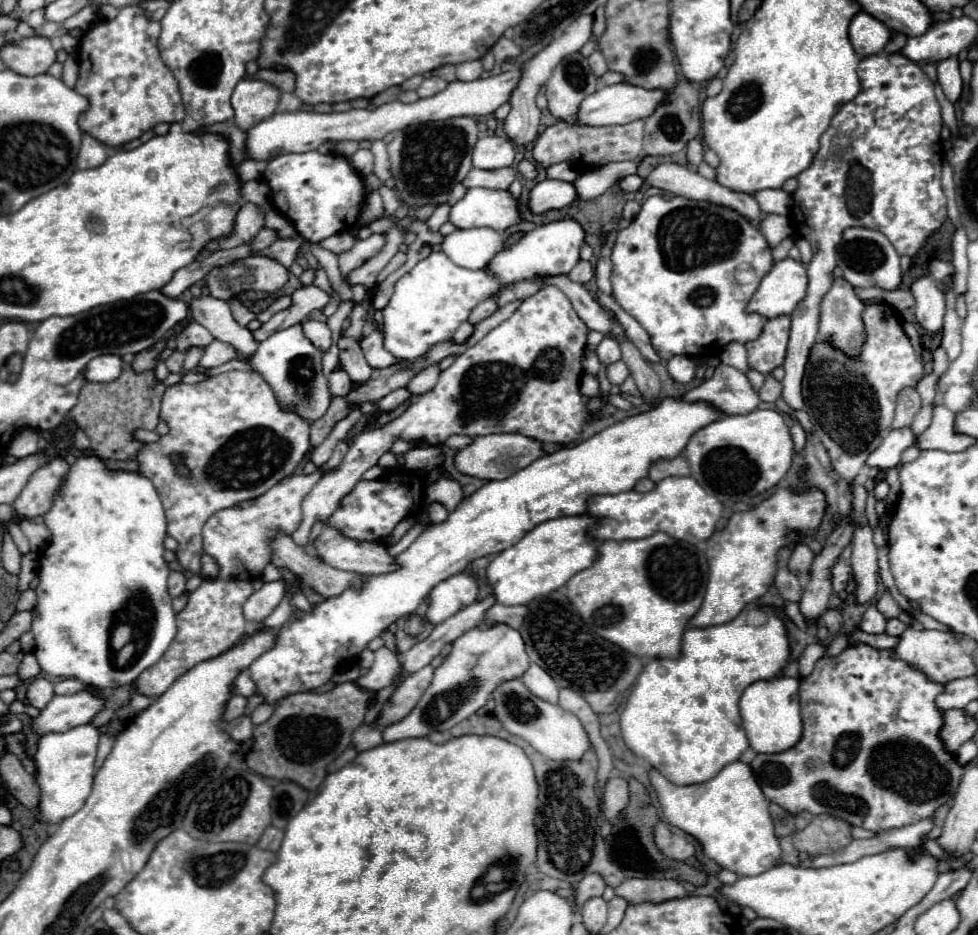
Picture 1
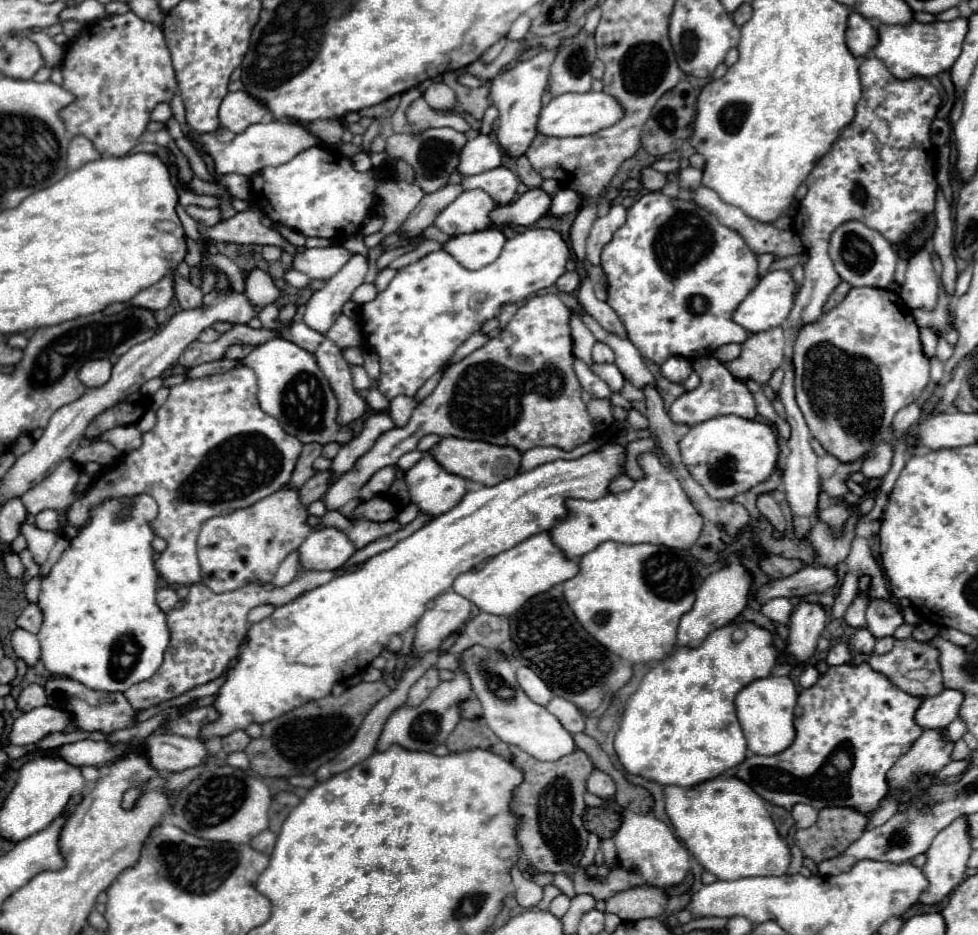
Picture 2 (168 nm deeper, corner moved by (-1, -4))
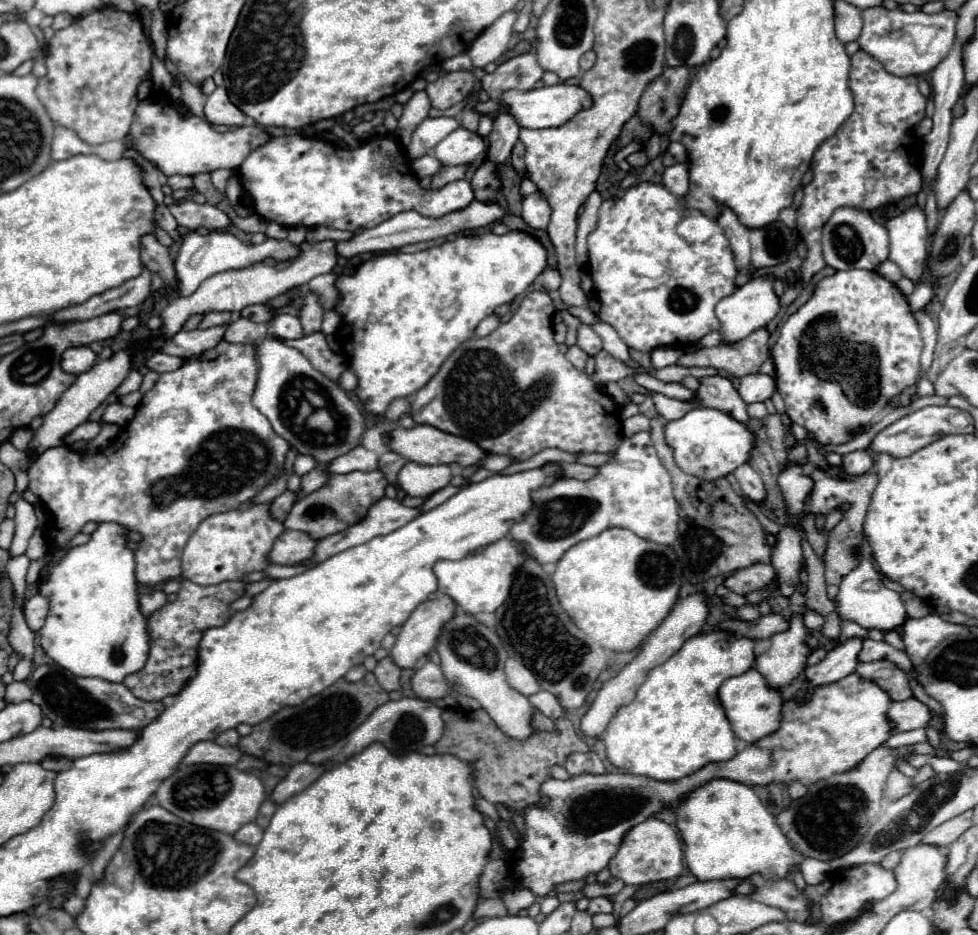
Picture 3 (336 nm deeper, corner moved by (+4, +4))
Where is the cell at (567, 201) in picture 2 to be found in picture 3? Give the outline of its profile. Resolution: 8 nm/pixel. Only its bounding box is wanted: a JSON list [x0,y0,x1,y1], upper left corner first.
[522,193,552,229]

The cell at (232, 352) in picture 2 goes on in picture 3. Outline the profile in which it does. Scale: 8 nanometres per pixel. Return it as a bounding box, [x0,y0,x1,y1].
[224,317,268,343]

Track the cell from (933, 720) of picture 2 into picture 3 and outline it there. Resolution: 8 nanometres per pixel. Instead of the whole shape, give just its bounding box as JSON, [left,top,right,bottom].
[888,697,932,731]

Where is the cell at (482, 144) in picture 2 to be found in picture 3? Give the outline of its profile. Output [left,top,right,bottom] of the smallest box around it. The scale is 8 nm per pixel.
[434,127,486,165]

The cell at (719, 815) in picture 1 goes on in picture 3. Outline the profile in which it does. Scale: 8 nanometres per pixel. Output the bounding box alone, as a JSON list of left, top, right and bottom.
[676,779,798,881]

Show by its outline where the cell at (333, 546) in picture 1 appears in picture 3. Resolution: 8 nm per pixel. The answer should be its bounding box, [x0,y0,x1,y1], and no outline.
[270,531,318,565]

